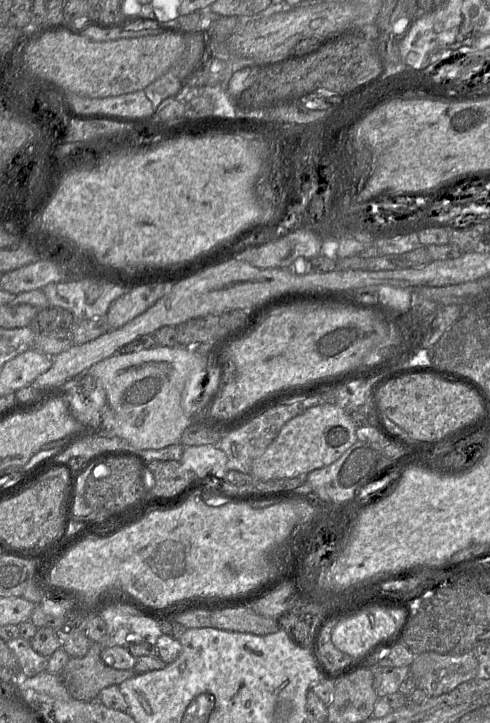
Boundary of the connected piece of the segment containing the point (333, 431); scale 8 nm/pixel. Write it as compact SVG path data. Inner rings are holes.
M337 404L311 407L289 420L264 453L253 460L250 475L261 480L296 477L328 466L357 440L356 425Z

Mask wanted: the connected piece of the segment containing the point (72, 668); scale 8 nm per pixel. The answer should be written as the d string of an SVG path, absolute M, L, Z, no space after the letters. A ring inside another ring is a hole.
M92 643L84 657L70 658L60 672L60 681L71 698L96 701L104 688L120 685L136 675L134 670L119 670L107 666L101 658L102 650L103 645Z

